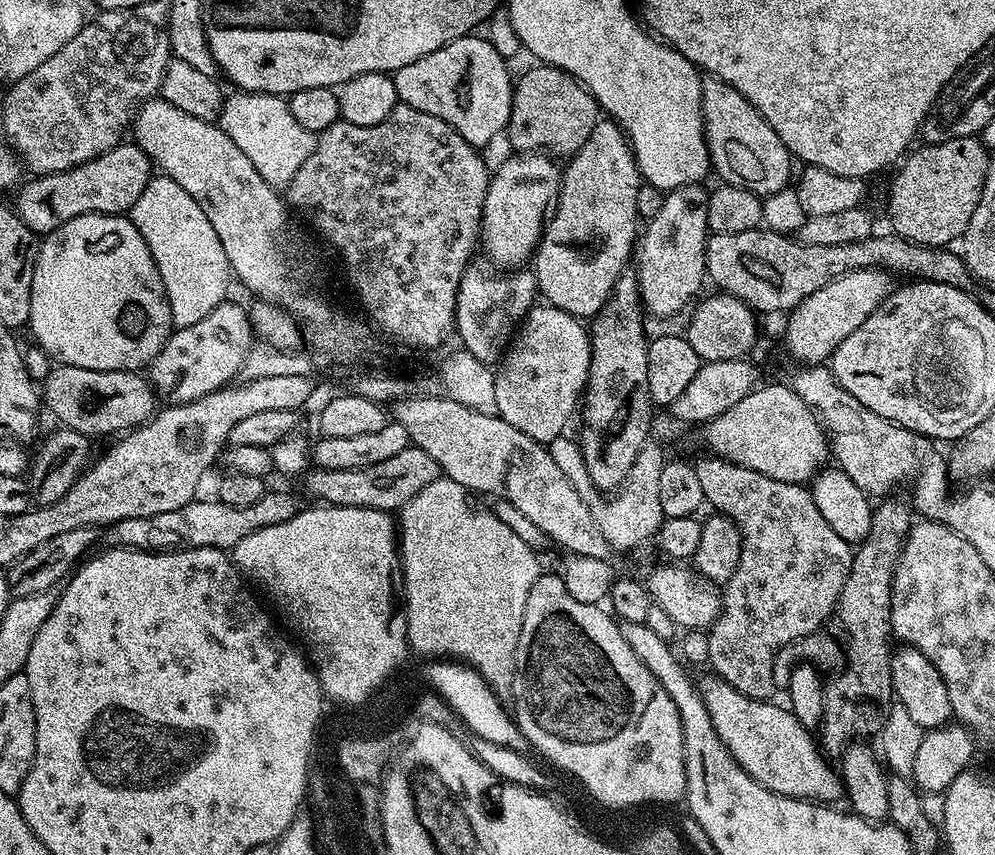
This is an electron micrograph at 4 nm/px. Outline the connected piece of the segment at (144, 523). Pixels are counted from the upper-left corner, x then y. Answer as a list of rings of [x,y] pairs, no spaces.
[[[268,490],[265,491],[262,498],[258,498],[258,502],[241,508],[230,506],[226,502],[219,500],[219,498],[212,498],[212,500],[197,498],[191,500],[186,506],[182,506],[182,510],[166,510],[166,514],[154,514],[150,518],[126,518],[125,520],[120,520],[111,525],[107,532],[109,538],[112,539],[111,543],[113,545],[138,548],[149,552],[166,552],[182,548],[222,548],[231,550],[235,544],[242,542],[242,538],[246,538],[246,534],[254,534],[254,530],[262,530],[266,526],[274,526],[278,522],[286,522],[290,518],[297,516],[299,512],[304,511],[306,500],[303,495],[300,496],[295,496],[292,492],[272,492],[272,490]]]

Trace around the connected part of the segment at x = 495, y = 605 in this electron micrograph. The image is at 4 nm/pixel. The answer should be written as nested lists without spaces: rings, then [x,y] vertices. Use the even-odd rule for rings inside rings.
[[[441,474],[437,480],[430,482],[430,486],[418,490],[410,502],[398,512],[398,547],[400,549],[400,567],[402,569],[402,607],[406,626],[408,627],[408,647],[413,653],[426,658],[451,658],[453,661],[463,662],[474,668],[490,686],[490,690],[505,706],[514,705],[514,674],[516,673],[516,651],[518,650],[518,638],[522,634],[522,622],[526,610],[526,594],[530,586],[542,574],[542,568],[532,553],[532,548],[507,524],[499,520],[492,512],[483,512],[482,509],[472,509],[468,489],[458,486],[450,477]]]

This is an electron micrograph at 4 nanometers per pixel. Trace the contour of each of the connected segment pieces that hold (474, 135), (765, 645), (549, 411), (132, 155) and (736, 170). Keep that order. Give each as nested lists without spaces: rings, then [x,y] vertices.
[[[480,34],[446,42],[446,46],[434,50],[434,54],[402,66],[391,73],[391,77],[399,103],[442,118],[442,122],[454,126],[454,130],[478,150],[484,150],[499,132],[501,135],[507,129],[514,80],[508,77],[508,64],[500,57],[499,50]]]
[[[711,454],[705,455],[705,460],[695,461],[694,467],[698,474],[698,482],[702,482],[702,494],[705,501],[709,505],[713,504],[715,511],[722,516],[729,516],[742,534],[742,558],[738,558],[738,570],[734,570],[734,574],[728,579],[727,584],[722,588],[723,604],[720,607],[720,614],[712,624],[709,635],[709,658],[708,664],[711,671],[720,679],[725,680],[730,686],[734,686],[734,690],[738,690],[742,694],[746,694],[755,700],[771,701],[774,694],[777,695],[778,689],[774,682],[774,662],[776,661],[777,645],[772,645],[768,640],[784,640],[780,642],[799,642],[806,636],[811,636],[824,624],[824,619],[828,615],[837,611],[840,603],[840,595],[842,594],[842,586],[846,582],[846,578],[852,569],[852,553],[853,545],[846,543],[842,538],[838,538],[838,534],[834,534],[833,528],[826,523],[826,518],[822,518],[822,514],[818,510],[818,506],[814,506],[814,498],[811,491],[802,484],[787,484],[781,480],[774,478],[766,478],[762,474],[758,474],[758,470],[750,470],[743,468],[737,464],[732,464],[728,460],[721,460],[719,456]]]
[[[546,302],[534,305],[495,369],[497,415],[540,443],[549,444],[563,435],[588,382],[592,343],[589,329],[582,324],[579,317]]]
[[[121,142],[109,152],[103,152],[98,158],[86,162],[77,168],[62,170],[45,176],[33,175],[32,181],[21,183],[15,193],[14,207],[19,212],[22,222],[30,226],[37,234],[47,234],[58,230],[66,222],[86,214],[102,214],[103,216],[118,216],[131,213],[134,202],[138,202],[142,190],[146,190],[149,180],[154,175],[154,165],[139,146],[134,142]]]
[[[710,76],[702,82],[702,86],[704,137],[707,140],[709,167],[714,174],[716,172],[719,181],[725,185],[745,188],[761,198],[787,187],[791,181],[790,174],[794,160],[777,131],[762,118],[758,109],[740,91],[734,90],[724,80]]]

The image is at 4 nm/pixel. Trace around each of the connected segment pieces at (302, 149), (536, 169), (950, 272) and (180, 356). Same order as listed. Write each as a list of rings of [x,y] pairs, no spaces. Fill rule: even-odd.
[[[232,90],[223,97],[218,123],[220,129],[250,158],[254,170],[270,182],[277,190],[287,189],[288,183],[298,174],[298,166],[314,154],[317,133],[305,130],[290,114],[290,106],[283,96],[275,96],[269,92],[245,92]]]
[[[512,154],[509,157],[497,172],[495,169],[491,173],[480,219],[479,239],[482,241],[482,252],[484,248],[485,254],[500,270],[519,269],[533,259],[536,245],[539,244],[540,236],[544,233],[546,217],[553,207],[557,192],[560,191],[562,175],[561,165],[547,154]]]
[[[757,227],[743,230],[741,233],[716,233],[709,235],[708,244],[704,247],[704,266],[709,281],[717,284],[721,293],[746,302],[757,314],[763,312],[791,313],[802,301],[810,298],[814,290],[822,290],[826,282],[834,282],[842,278],[842,274],[857,272],[863,268],[878,268],[889,274],[904,276],[900,278],[915,278],[916,280],[933,280],[946,286],[954,286],[963,292],[975,293],[978,281],[968,269],[963,255],[959,251],[951,252],[951,247],[931,248],[925,244],[915,244],[895,234],[880,236],[874,234],[862,242],[846,242],[842,246],[818,246],[817,244],[802,244],[791,235],[765,230]]]
[[[225,302],[194,326],[176,328],[150,365],[153,392],[165,405],[185,404],[231,385],[252,352],[252,322],[246,308]]]

